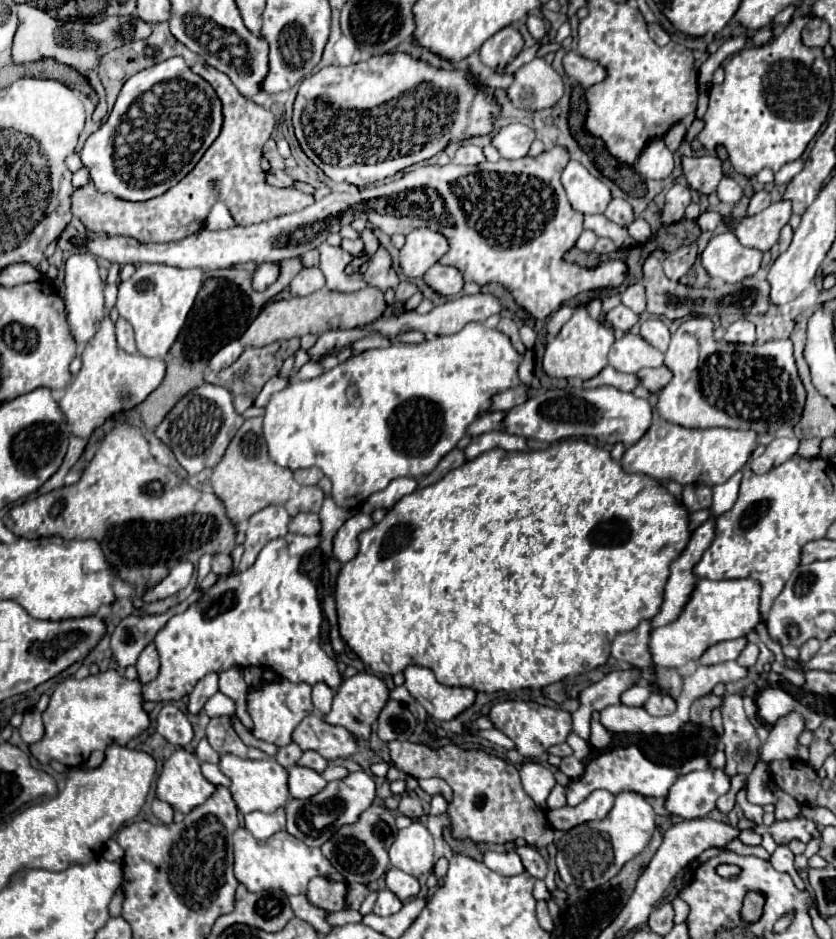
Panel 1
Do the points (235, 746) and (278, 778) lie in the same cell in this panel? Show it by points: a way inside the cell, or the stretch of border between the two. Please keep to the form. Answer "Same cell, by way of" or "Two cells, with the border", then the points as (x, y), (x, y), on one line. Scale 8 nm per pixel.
Two cells, with the border (221, 756), (232, 754), (236, 755), (236, 757), (242, 757), (242, 759), (260, 759), (260, 751), (258, 751), (258, 749)

